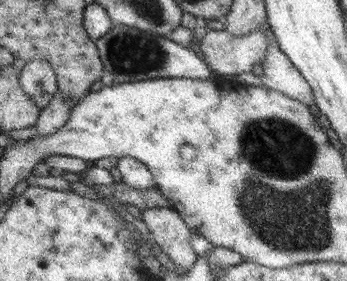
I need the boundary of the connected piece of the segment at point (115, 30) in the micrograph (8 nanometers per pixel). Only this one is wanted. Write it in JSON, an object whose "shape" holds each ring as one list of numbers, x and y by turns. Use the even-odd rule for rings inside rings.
{"shape":[[115,24,111,30,103,37,95,40,98,48,100,60,104,70,107,70,115,83,141,82,144,80,155,80,157,78,191,78,193,80,214,79,216,74,209,70,203,58,199,58,195,51,173,42,167,36,157,33,150,33,144,30,128,27,123,24]]}

